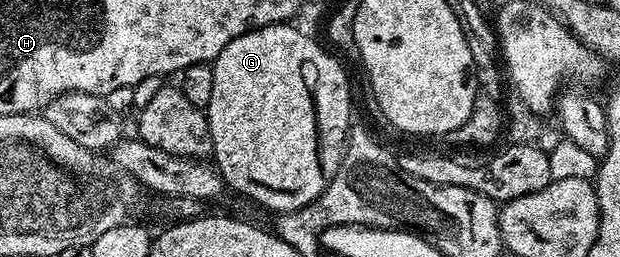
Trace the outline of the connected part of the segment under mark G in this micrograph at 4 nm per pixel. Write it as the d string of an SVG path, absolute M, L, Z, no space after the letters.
M280 23L277 25L266 25L260 29L248 29L237 39L233 39L217 55L211 70L213 71L213 96L209 99L207 108L207 122L211 132L211 151L214 164L219 173L223 176L228 190L236 189L239 193L244 193L251 201L256 201L259 205L264 205L267 209L272 209L272 214L292 213L309 203L313 203L325 191L329 180L328 170L323 170L323 161L338 163L343 160L343 152L347 149L347 139L353 128L351 122L351 85L347 82L347 73L339 66L339 61L335 57L330 57L317 42L311 37L306 37L299 29L294 29L294 24Z

